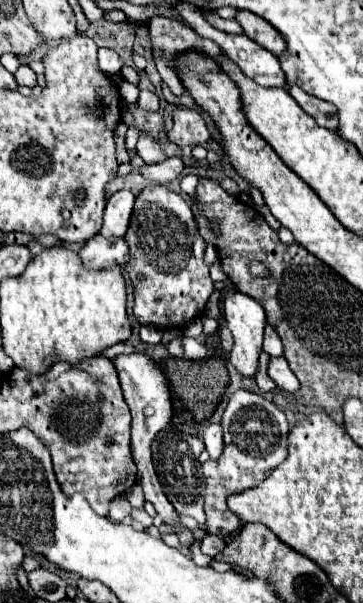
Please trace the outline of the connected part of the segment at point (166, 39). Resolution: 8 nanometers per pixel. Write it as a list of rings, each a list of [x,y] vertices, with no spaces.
[[[155,16],[149,20],[149,38],[151,38],[151,56],[155,66],[163,78],[163,82],[171,88],[175,96],[183,94],[183,86],[179,76],[173,74],[173,56],[185,48],[197,48],[215,60],[222,51],[209,38],[195,34],[177,20]]]

